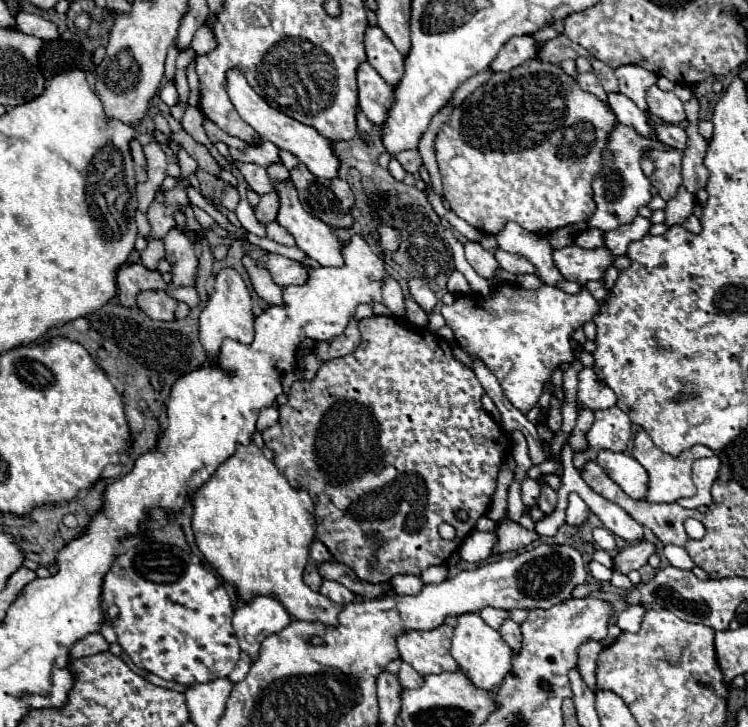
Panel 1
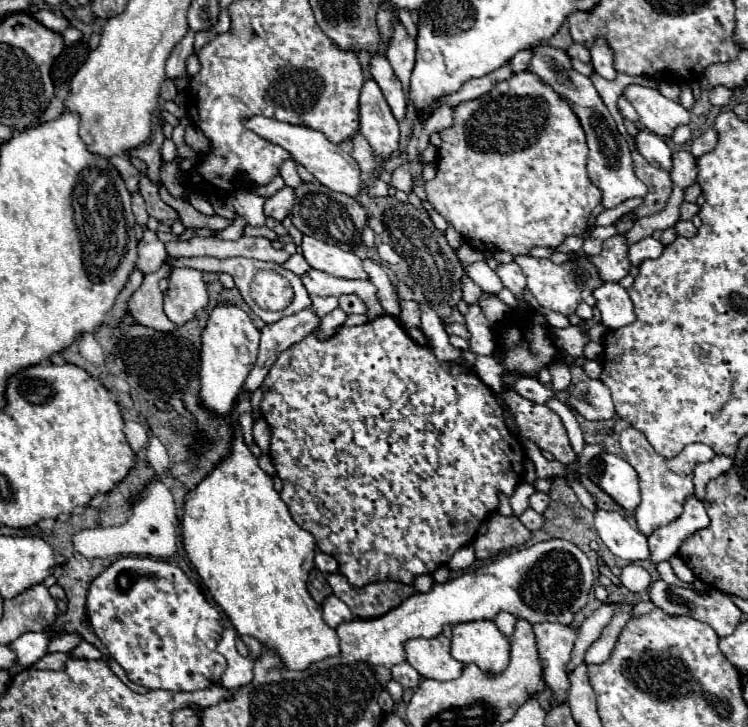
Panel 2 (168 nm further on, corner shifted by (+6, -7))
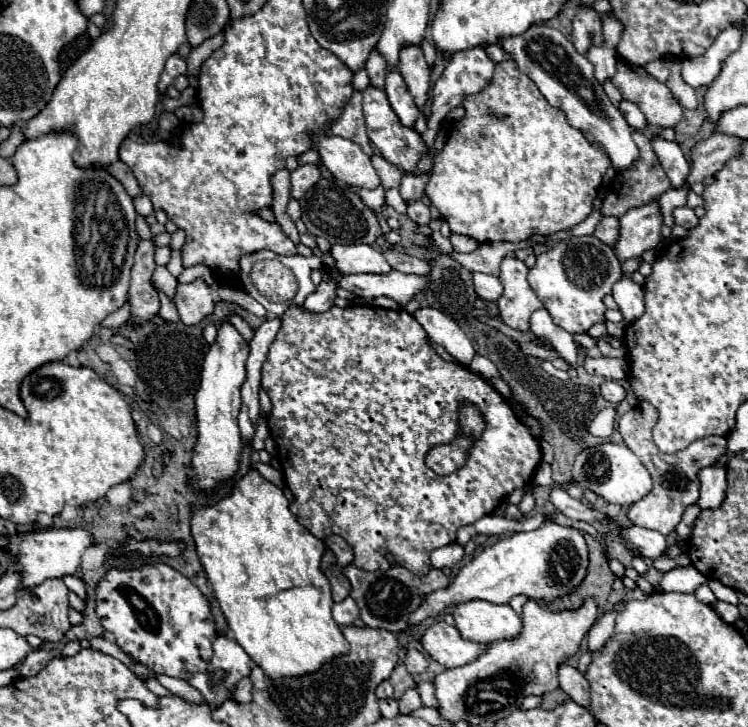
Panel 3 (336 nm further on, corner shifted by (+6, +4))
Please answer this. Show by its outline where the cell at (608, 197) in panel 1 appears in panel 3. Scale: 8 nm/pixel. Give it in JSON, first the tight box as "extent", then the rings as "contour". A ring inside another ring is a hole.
{"extent":[501,25,639,173],"contour":[[[531,25],[531,29],[527,29],[525,33],[509,37],[507,41],[501,41],[501,45],[505,51],[513,53],[519,71],[525,73],[537,85],[543,97],[551,105],[563,109],[567,121],[575,129],[579,129],[593,147],[599,147],[607,153],[611,167],[617,173],[635,167],[635,163],[639,161],[639,149],[631,139],[631,127],[627,125],[619,109],[609,101],[603,91],[603,85],[595,79],[593,65],[589,63],[589,59],[577,53],[573,43],[561,31],[551,29],[547,25]]]}

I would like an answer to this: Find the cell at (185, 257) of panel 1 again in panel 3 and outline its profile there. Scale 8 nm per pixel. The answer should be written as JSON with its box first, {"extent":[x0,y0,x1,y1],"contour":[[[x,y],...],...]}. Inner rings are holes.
{"extent":[173,279,213,325],"contour":[[[203,279],[193,283],[179,283],[173,303],[185,325],[197,325],[203,317],[213,313],[213,293]]]}

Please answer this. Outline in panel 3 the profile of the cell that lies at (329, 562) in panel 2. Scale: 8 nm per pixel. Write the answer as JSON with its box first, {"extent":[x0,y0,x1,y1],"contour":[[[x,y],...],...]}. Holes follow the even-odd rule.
{"extent":[325,535,353,567],"contour":[[[329,535],[325,539],[325,547],[335,555],[335,561],[339,567],[347,567],[351,561],[353,561],[353,553],[351,553],[351,547],[345,543],[343,537],[339,535]]]}

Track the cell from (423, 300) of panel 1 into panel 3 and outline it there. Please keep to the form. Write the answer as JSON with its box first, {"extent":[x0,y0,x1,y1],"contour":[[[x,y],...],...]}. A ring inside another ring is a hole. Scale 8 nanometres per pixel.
{"extent":[413,307,475,367],"contour":[[[421,307],[413,313],[413,317],[421,323],[421,327],[427,331],[427,335],[439,343],[449,355],[453,355],[461,365],[469,367],[475,349],[467,335],[461,331],[461,327],[443,311],[433,309],[433,307]]]}

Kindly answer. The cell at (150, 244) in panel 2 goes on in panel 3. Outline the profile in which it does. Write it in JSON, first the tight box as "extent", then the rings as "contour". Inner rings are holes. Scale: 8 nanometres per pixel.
{"extent":[129,239,159,319],"contour":[[[141,239],[135,265],[131,269],[131,287],[129,287],[129,305],[133,319],[151,319],[159,311],[157,289],[151,285],[151,275],[155,271],[155,243],[153,239]]]}

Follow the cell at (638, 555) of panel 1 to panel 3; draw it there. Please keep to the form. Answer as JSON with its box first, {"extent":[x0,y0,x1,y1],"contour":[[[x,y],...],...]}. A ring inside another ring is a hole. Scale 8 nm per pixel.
{"extent":[697,465,725,509],"contour":[[[715,465],[705,467],[699,471],[699,499],[697,507],[703,509],[717,509],[721,507],[723,493],[725,493],[725,465],[715,469]]]}

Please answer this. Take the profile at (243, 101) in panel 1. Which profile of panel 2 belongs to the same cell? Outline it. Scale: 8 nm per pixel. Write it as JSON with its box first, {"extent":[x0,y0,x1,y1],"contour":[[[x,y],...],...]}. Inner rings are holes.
{"extent":[247,116,363,196],"contour":[[[265,116],[249,118],[247,128],[257,132],[259,136],[263,136],[265,140],[285,148],[287,152],[291,152],[293,160],[297,164],[303,164],[323,186],[327,186],[327,188],[331,188],[335,192],[343,192],[347,196],[357,196],[361,192],[363,180],[361,180],[359,164],[355,162],[355,158],[349,154],[349,150],[345,146],[331,144],[321,132],[317,132],[313,128],[307,128],[307,126],[295,126],[295,124],[279,122],[279,120],[265,118]]]}

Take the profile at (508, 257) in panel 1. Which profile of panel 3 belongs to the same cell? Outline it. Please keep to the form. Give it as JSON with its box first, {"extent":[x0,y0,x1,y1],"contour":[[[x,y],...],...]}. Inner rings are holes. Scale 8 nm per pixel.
{"extent":[499,257,543,331],"contour":[[[505,257],[501,263],[501,275],[505,293],[499,297],[499,315],[505,325],[517,331],[529,331],[529,317],[543,303],[527,283],[527,265],[517,257]]]}

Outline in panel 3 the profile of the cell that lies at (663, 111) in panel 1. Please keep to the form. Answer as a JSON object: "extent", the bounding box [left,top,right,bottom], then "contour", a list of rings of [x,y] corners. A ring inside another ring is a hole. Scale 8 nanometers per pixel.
{"extent":[611,61,683,127],"contour":[[[617,61],[617,71],[611,81],[623,99],[639,105],[649,125],[675,127],[681,121],[683,107],[673,97],[669,87],[645,75],[641,67]]]}

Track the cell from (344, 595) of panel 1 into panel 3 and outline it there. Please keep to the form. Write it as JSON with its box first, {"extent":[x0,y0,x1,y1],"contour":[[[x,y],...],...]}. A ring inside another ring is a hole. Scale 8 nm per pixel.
{"extent":[333,597,359,625],"contour":[[[345,597],[339,603],[333,603],[333,619],[337,625],[351,625],[359,617],[359,609],[351,597]]]}

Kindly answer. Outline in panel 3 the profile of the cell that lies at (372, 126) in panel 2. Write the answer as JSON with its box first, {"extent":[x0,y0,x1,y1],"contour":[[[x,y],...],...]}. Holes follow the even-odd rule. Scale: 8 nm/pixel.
{"extent":[363,85,427,173],"contour":[[[369,85],[363,91],[363,115],[365,115],[365,125],[367,125],[369,139],[381,151],[381,155],[389,163],[393,163],[395,167],[399,167],[401,171],[415,173],[417,171],[417,161],[427,151],[427,147],[425,147],[425,143],[423,143],[423,139],[421,139],[419,133],[415,133],[413,129],[409,129],[405,125],[399,125],[399,119],[397,119],[395,111],[391,109],[391,105],[389,105],[387,95],[385,95],[383,89]]]}

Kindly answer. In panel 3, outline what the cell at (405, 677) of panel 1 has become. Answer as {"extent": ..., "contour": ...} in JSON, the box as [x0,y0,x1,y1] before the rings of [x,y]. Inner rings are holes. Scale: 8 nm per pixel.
{"extent":[403,649,427,675],"contour":[[[409,649],[403,663],[405,663],[405,667],[407,667],[407,671],[409,671],[411,675],[419,675],[419,673],[423,673],[423,671],[427,669],[427,659],[425,659],[425,655],[423,655],[421,651],[417,651],[417,649]]]}

